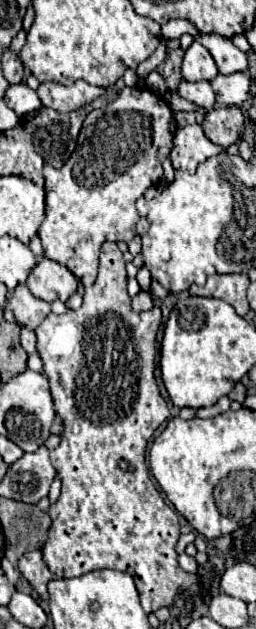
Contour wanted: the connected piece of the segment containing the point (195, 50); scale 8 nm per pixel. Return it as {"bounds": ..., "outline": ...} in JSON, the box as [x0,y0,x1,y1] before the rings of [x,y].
{"bounds":[182,41,218,81],"outline":[[[194,41],[188,49],[186,49],[186,55],[184,55],[184,61],[182,61],[182,77],[188,79],[188,81],[210,81],[218,75],[218,69],[216,69],[216,63],[210,55],[210,51],[200,45],[198,41]]]}

